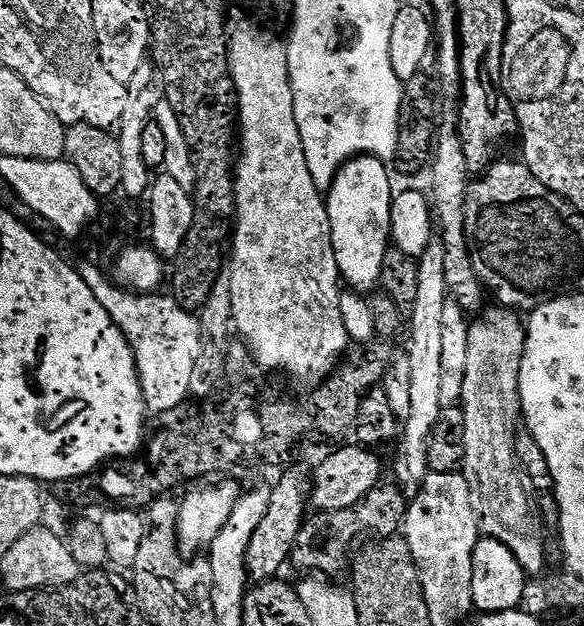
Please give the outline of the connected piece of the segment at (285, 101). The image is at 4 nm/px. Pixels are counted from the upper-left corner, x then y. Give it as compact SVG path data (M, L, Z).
M242 30L236 36L236 44L233 44L232 71L236 72L237 84L240 85L242 96L242 111L244 112L245 141L239 145L239 155L235 160L235 183L237 186L237 214L235 217L235 231L231 236L231 259L227 269L231 274L231 310L233 311L233 324L236 331L241 331L240 339L246 349L257 359L261 368L270 368L273 372L286 372L293 380L301 384L318 386L324 383L335 369L342 363L344 354L351 348L351 341L347 329L343 326L340 313L340 298L343 293L343 281L341 271L335 262L335 250L331 246L331 218L325 205L326 197L322 189L315 186L315 178L311 178L311 170L307 170L307 154L303 154L303 138L299 138L299 122L295 122L295 93L291 86L291 78L285 71L285 53L280 45L270 45L264 36L257 34L255 30Z

